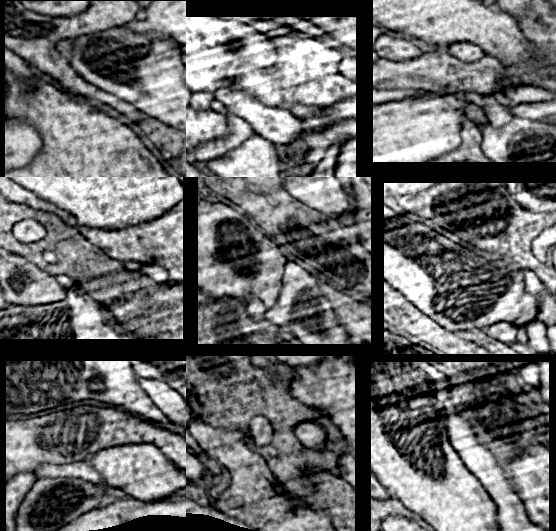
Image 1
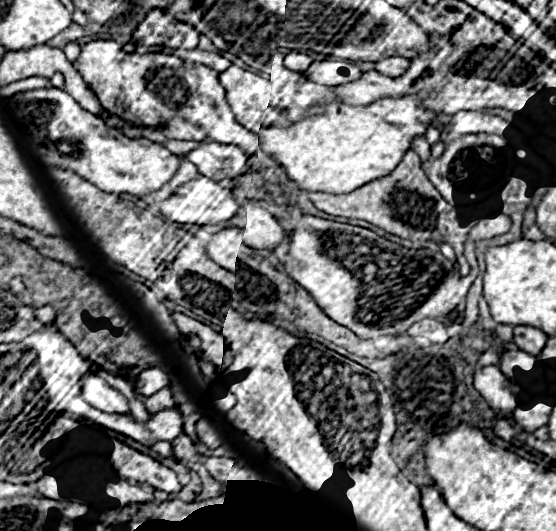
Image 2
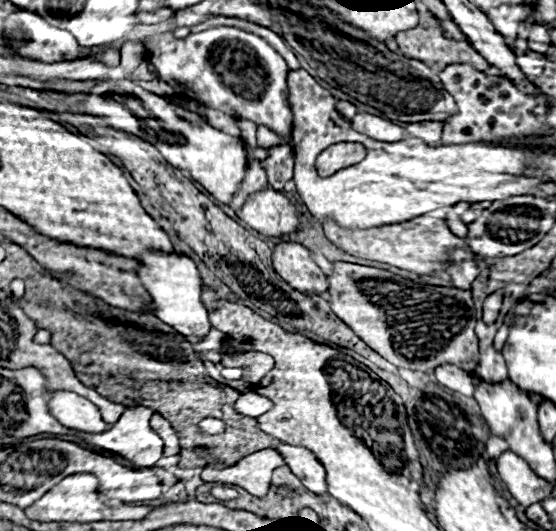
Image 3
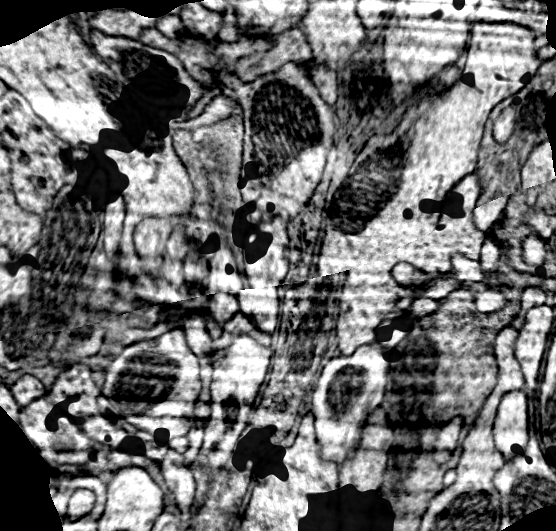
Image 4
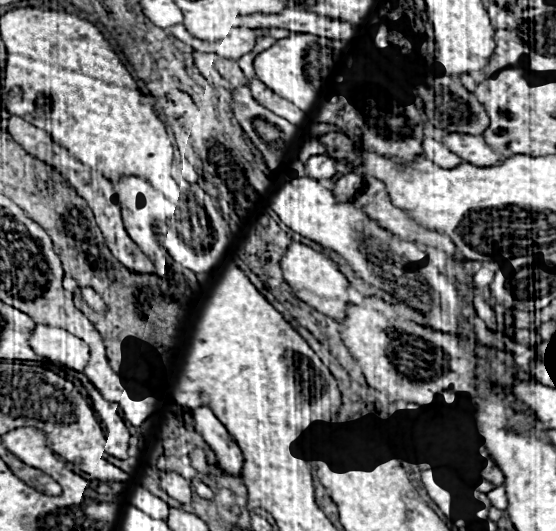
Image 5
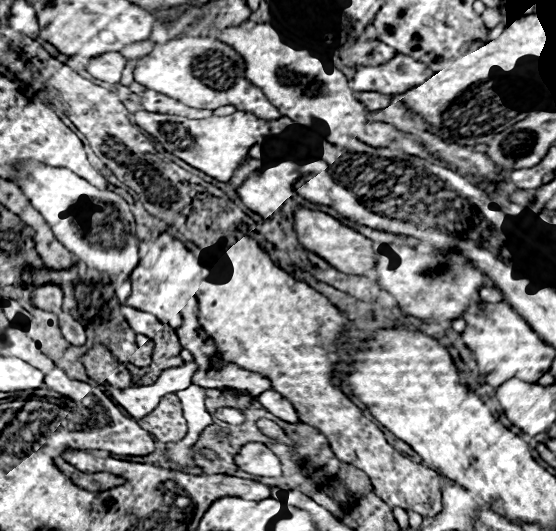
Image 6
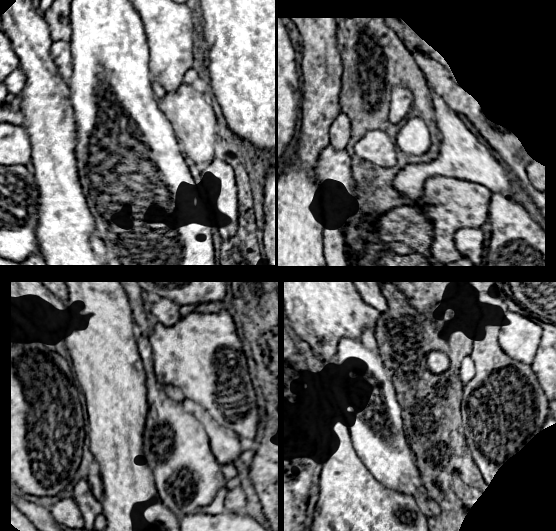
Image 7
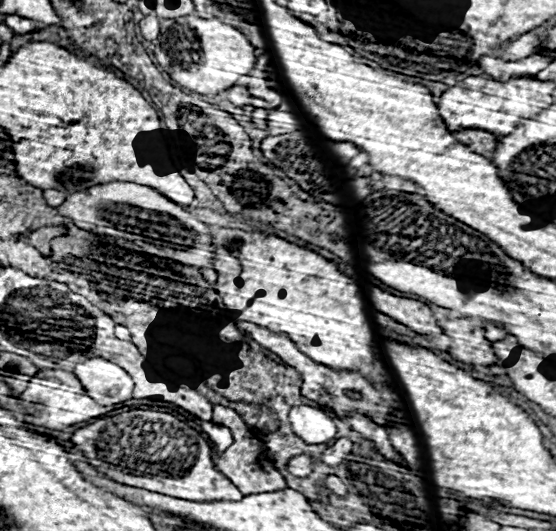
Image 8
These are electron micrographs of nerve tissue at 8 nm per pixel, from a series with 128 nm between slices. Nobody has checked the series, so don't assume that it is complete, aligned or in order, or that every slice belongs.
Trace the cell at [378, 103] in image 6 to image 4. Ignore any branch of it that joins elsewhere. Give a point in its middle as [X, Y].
[115, 212]

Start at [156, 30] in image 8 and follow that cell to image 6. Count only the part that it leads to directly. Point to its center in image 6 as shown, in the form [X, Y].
[22, 19]

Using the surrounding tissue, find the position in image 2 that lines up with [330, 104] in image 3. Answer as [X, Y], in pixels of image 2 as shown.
[284, 65]

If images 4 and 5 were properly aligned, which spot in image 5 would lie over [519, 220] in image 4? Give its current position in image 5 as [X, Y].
[184, 457]

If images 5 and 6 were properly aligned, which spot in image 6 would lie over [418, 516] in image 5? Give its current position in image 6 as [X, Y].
[491, 435]

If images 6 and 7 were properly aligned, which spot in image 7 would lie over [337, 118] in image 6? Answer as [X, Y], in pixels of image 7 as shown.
[103, 306]

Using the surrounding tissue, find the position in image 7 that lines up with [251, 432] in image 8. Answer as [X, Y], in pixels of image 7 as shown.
[428, 225]

